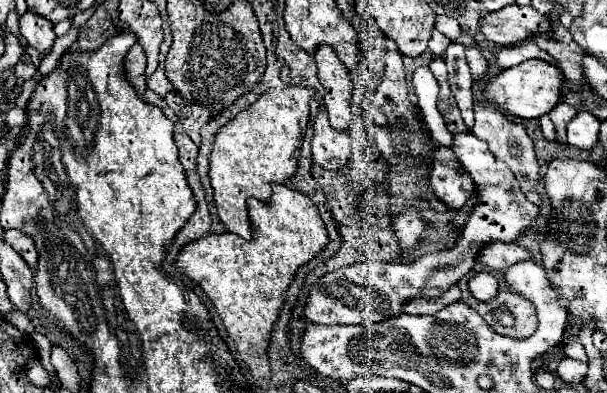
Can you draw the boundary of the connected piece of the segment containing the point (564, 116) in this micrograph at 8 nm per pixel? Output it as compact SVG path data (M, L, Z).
M558 103L552 111L550 111L550 119L556 125L556 141L560 145L566 145L566 125L570 123L570 119L576 115L576 109L568 103Z

